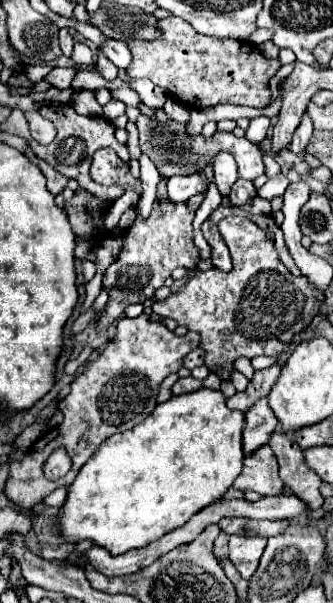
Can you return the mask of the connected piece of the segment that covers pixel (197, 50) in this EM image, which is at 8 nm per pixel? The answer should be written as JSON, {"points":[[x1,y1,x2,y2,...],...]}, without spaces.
{"points":[[169,16,157,20,161,32,153,40,129,38,127,46,133,60,127,68,131,78,151,78,173,98,179,98,189,108,213,108,217,104,243,104,265,108,271,104,269,82,281,68,279,58,265,58,257,46,239,40,215,40,197,34,185,20]]}

